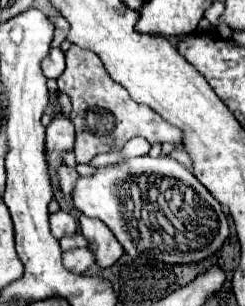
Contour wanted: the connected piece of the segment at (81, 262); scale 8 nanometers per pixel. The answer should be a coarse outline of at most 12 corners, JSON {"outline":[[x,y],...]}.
{"outline":[[89,249],[63,253],[63,265],[71,273],[87,273],[95,265]]}

